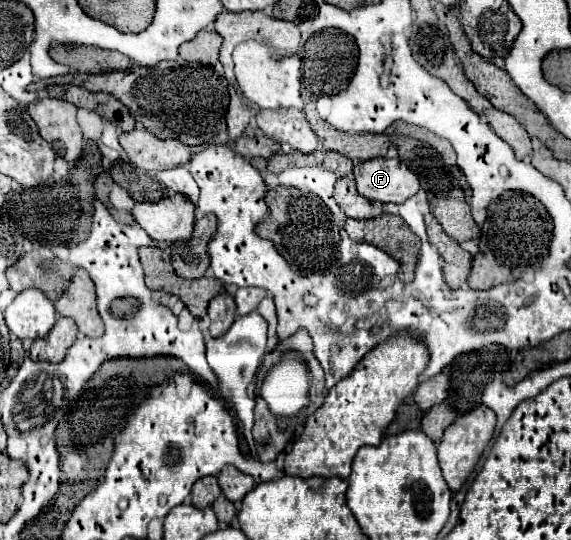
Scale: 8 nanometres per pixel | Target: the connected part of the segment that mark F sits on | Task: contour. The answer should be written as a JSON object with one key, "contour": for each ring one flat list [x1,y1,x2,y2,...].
{"contour":[[376,157,354,167,358,193,370,201,404,203,420,189,418,177,398,159]]}

